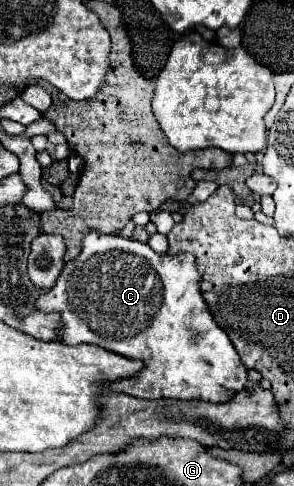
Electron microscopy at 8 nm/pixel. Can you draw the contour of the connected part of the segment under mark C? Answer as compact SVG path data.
M91 230L83 234L81 254L75 260L65 262L55 286L35 298L35 308L45 314L57 312L61 316L57 336L63 344L95 344L119 356L143 362L143 368L133 378L109 384L115 392L147 400L175 398L229 402L233 394L245 388L247 368L239 360L225 330L221 330L209 314L199 284L201 274L193 254L157 254L149 244Z

